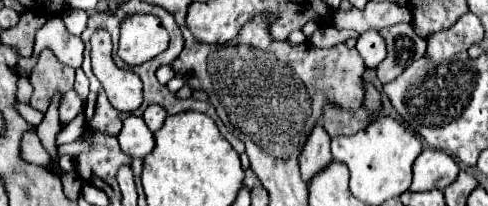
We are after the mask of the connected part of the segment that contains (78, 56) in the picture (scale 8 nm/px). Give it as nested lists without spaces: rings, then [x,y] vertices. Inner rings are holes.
[[[60,17],[48,19],[46,25],[42,29],[38,29],[35,35],[33,54],[29,58],[20,60],[16,71],[20,77],[28,77],[31,69],[34,68],[38,60],[38,55],[42,49],[52,49],[54,55],[58,57],[58,61],[62,61],[64,65],[78,69],[82,65],[82,53],[84,53],[84,43],[80,37],[70,35],[62,23]],[[62,57],[62,59],[60,59]],[[19,68],[19,70],[18,70]],[[20,70],[25,71],[20,71]]]

